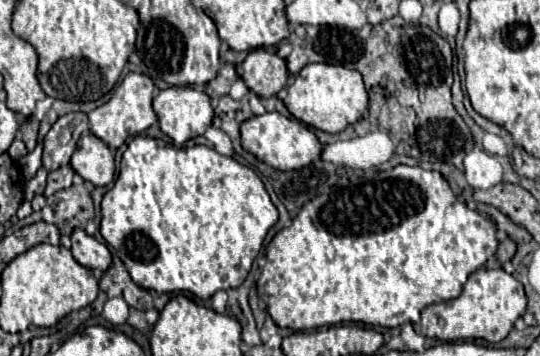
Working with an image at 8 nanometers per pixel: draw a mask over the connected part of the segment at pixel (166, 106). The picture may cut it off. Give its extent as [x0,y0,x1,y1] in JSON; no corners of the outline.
[152,86,214,148]

